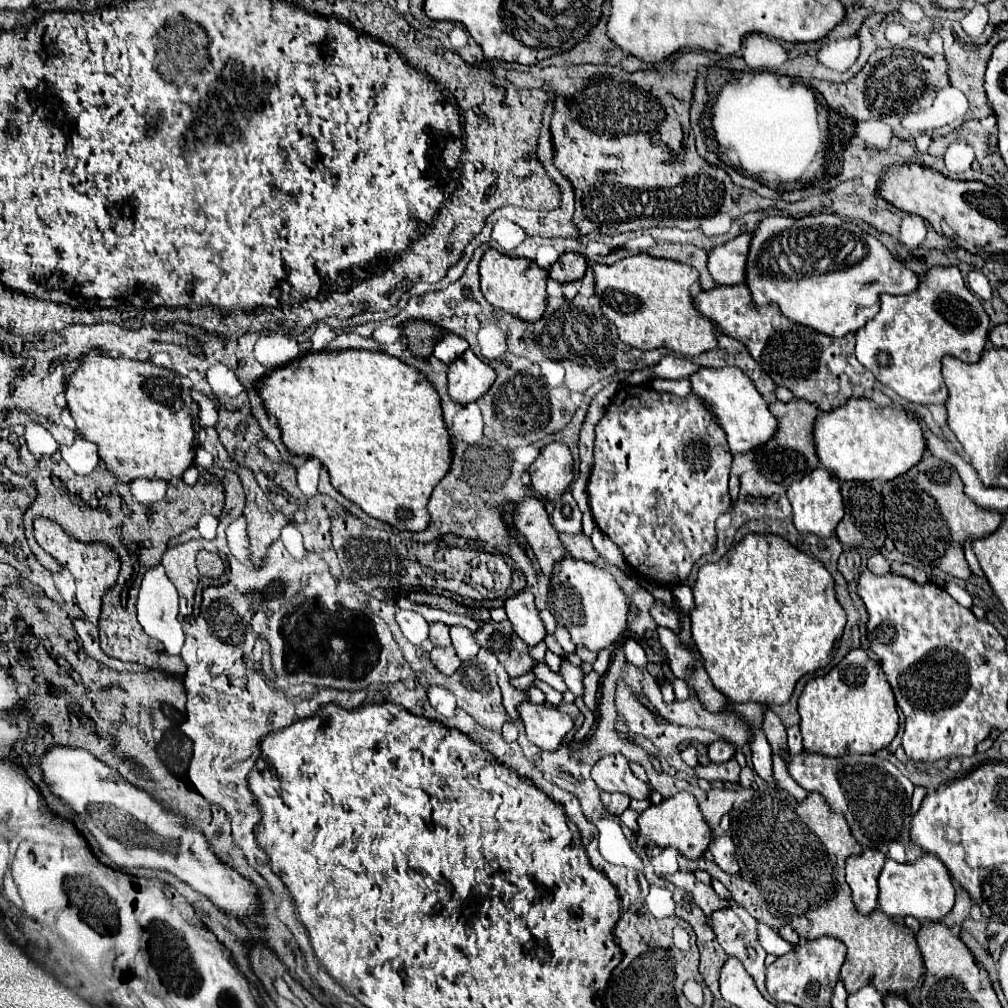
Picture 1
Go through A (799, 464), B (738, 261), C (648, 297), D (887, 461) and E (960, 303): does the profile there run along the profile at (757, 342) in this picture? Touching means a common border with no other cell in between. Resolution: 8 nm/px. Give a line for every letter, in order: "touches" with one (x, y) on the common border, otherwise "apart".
A: touches (810, 403)
B: touches (730, 284)
C: touches (702, 314)
D: touches (840, 405)
E: touches (860, 362)

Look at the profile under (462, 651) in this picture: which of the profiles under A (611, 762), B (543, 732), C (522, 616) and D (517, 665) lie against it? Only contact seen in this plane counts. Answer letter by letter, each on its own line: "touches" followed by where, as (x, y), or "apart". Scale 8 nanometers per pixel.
A: apart
B: apart
C: apart
D: touches (476, 640)

